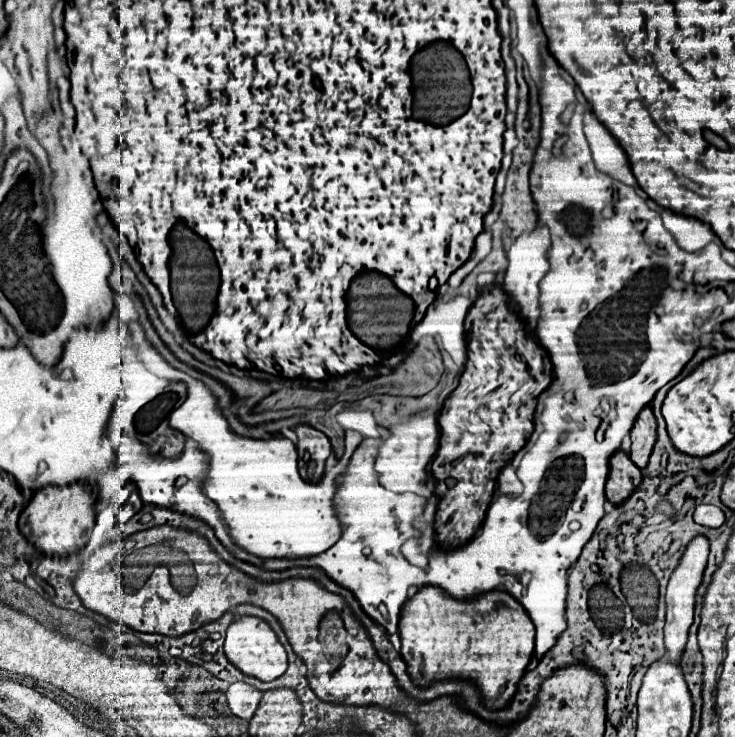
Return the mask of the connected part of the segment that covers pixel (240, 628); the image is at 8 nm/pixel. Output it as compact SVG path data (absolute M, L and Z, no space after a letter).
M240 617L228 627L226 639L224 639L224 653L236 669L240 669L244 675L256 677L260 681L274 681L280 675L284 675L284 671L288 667L288 657L286 657L284 647L276 639L276 635L268 627L268 623L260 621L258 617Z

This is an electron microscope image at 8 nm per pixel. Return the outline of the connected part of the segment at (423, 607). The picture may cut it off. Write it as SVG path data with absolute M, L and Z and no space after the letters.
M422 587L404 607L398 633L402 639L402 659L408 665L408 675L418 687L430 687L444 679L468 679L482 693L488 709L504 709L510 705L518 681L534 655L534 625L522 605L504 591L492 591L472 601L456 601L444 595L438 587Z

